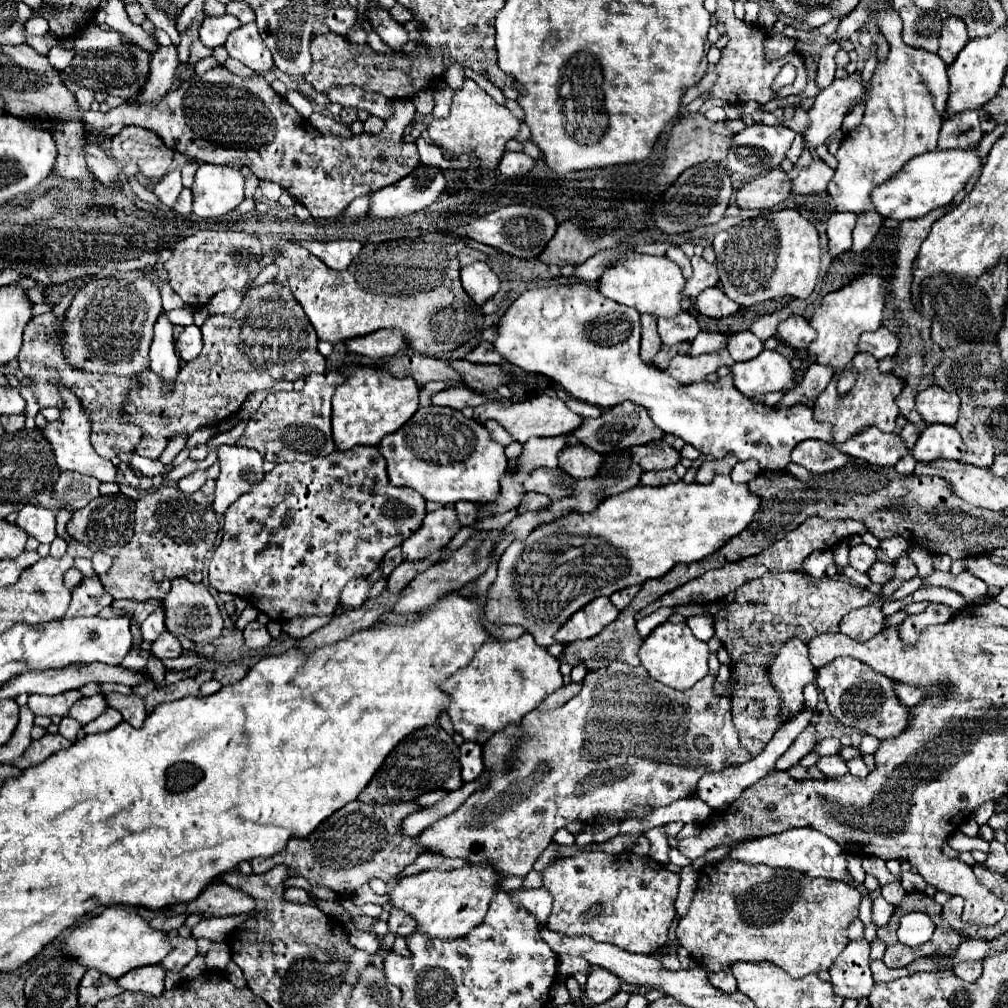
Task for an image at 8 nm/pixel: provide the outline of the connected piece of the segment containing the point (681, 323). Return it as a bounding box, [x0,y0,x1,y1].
[659,312,699,346]

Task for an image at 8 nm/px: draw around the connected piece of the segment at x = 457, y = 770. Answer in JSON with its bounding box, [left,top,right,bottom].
[357,724,461,804]

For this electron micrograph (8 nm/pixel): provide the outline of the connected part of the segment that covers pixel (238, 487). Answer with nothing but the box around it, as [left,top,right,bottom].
[211,446,263,514]

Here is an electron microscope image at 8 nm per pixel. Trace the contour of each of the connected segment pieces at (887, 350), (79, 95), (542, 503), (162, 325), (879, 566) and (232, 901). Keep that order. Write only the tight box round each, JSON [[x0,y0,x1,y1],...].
[[857,328,899,360],[75,88,93,110],[519,492,551,514],[151,312,179,388],[867,562,893,584],[187,882,255,918]]

